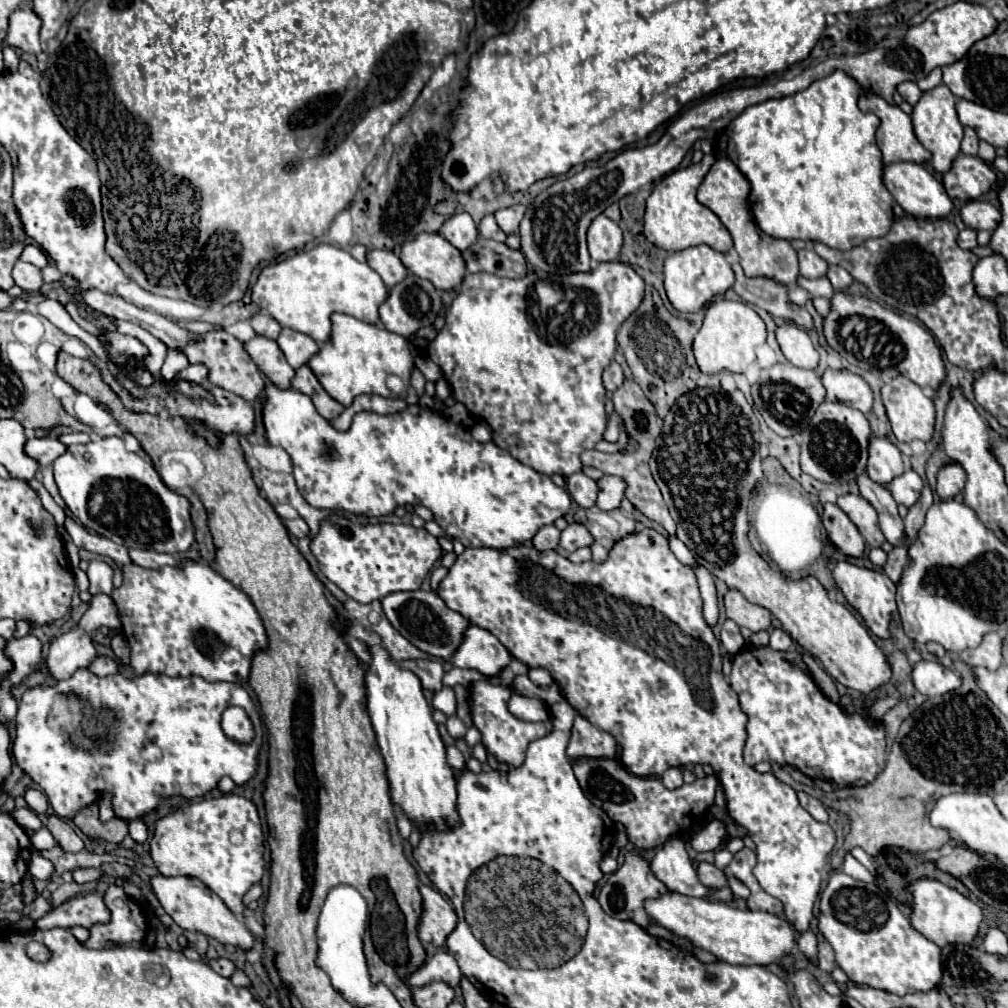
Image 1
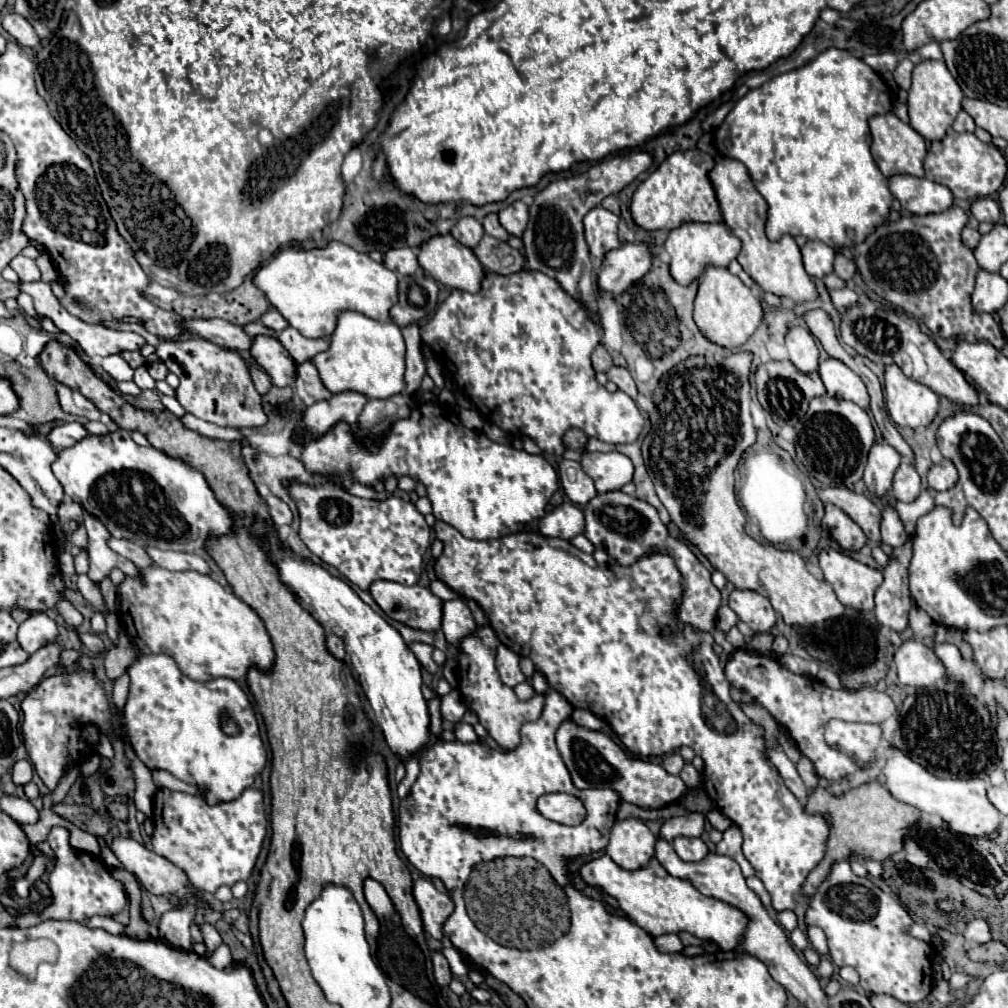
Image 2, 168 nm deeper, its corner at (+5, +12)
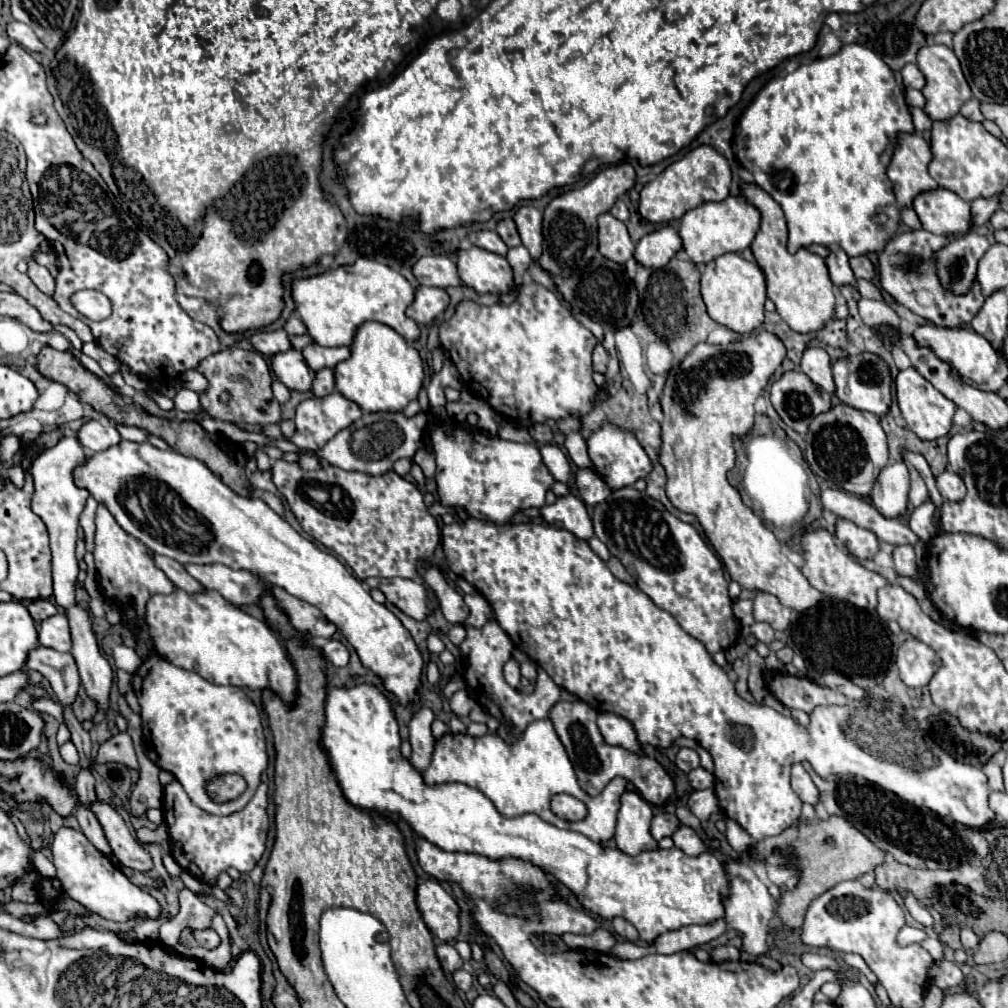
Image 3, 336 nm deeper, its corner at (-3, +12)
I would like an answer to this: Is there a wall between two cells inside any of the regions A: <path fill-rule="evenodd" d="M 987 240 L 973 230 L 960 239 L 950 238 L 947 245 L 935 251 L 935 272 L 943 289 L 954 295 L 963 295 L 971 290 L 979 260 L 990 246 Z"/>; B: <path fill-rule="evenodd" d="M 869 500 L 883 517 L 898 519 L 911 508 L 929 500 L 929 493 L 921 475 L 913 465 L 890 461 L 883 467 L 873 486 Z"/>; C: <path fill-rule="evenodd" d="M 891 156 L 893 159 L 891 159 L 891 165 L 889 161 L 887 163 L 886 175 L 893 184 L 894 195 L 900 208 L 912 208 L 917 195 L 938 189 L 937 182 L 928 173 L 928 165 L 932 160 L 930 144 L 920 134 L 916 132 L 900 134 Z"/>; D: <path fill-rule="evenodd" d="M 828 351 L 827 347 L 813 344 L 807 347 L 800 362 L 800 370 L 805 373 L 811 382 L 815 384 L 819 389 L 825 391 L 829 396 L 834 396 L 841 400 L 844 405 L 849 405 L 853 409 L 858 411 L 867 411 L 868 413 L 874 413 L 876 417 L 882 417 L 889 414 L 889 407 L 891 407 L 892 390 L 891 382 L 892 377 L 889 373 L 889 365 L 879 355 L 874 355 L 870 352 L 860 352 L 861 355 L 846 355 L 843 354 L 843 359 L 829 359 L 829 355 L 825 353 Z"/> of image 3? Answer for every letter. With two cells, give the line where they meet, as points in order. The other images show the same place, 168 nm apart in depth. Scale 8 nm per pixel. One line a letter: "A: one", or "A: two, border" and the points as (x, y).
A: one
B: two, border (908, 466), (909, 489), (907, 497), (909, 507)
C: one
D: two, border (833, 359), (831, 362), (831, 373), (836, 394)

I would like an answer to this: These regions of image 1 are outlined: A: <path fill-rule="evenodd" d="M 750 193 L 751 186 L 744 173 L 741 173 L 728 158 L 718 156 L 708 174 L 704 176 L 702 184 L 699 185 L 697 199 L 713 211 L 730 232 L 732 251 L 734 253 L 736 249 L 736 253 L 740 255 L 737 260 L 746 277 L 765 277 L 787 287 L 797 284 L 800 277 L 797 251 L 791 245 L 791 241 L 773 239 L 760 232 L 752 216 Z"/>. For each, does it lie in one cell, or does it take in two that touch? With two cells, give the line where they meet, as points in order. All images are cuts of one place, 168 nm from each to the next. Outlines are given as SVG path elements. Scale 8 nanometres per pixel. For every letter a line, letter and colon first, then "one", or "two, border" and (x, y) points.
A: one

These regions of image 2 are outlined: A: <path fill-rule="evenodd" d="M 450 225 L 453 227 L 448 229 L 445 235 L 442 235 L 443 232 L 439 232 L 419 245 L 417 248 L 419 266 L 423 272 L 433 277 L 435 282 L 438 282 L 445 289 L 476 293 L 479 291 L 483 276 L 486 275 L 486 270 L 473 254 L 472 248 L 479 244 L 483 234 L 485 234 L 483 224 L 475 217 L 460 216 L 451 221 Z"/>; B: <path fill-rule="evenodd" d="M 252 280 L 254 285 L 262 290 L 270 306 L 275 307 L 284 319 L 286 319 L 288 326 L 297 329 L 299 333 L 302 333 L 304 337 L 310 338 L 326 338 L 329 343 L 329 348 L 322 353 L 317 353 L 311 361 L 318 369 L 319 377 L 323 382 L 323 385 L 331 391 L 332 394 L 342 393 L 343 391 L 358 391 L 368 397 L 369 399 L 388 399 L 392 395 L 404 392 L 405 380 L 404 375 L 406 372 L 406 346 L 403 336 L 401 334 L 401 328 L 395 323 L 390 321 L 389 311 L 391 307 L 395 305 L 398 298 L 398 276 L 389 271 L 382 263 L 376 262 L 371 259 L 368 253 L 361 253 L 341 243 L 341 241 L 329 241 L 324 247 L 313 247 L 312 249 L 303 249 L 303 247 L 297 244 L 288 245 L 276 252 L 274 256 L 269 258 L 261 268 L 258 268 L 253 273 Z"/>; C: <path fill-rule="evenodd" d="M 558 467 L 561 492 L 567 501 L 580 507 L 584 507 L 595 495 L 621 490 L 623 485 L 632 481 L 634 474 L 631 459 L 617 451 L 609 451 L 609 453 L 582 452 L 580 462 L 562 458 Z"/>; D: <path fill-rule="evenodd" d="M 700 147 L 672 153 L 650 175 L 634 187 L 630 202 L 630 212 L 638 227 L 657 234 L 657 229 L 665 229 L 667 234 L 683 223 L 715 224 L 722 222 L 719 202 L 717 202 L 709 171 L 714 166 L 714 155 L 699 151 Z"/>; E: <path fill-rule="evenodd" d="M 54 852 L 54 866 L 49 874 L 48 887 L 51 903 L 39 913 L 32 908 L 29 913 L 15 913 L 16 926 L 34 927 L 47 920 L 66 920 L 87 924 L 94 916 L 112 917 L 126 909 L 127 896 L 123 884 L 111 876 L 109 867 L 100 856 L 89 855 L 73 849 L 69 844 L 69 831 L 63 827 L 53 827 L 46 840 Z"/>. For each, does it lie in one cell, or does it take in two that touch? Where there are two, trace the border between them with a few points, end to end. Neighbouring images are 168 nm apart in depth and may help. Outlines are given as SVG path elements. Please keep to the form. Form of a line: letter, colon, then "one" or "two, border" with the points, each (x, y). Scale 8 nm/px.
A: two, border (447, 232), (462, 244), (471, 248)
B: two, border (389, 321), (377, 320), (362, 312), (345, 309), (336, 316), (334, 328), (326, 338)
C: two, border (580, 462), (584, 472), (593, 482), (597, 494)
D: one
E: one

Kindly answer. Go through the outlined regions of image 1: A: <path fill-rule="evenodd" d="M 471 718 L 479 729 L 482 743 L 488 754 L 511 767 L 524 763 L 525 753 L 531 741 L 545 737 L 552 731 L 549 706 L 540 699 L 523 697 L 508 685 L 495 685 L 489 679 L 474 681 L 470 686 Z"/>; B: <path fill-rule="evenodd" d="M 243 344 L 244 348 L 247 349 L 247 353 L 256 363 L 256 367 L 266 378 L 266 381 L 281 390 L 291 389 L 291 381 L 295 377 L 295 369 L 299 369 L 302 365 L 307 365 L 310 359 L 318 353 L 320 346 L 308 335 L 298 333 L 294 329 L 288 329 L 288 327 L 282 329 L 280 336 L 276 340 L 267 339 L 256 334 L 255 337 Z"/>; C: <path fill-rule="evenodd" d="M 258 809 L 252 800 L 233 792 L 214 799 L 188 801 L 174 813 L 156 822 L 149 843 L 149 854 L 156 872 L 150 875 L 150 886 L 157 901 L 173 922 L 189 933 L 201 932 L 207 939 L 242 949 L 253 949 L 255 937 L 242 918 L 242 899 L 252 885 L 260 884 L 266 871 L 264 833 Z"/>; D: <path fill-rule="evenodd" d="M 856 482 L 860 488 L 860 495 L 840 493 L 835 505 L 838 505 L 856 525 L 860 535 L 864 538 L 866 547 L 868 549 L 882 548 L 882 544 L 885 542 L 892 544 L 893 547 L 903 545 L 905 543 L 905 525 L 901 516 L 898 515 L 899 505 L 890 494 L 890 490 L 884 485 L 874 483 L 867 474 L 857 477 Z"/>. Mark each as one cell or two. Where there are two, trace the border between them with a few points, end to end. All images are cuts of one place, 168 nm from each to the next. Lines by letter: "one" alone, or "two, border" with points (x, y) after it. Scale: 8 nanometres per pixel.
A: two, border (513, 692), (508, 699), (507, 708), (515, 716), (529, 721), (548, 719)
B: two, border (276, 340), (283, 357), (294, 369)
C: two, border (156, 872), (158, 871), (167, 876), (195, 876), (234, 914), (241, 917)
D: two, border (859, 495), (877, 514), (878, 526), (885, 541)

